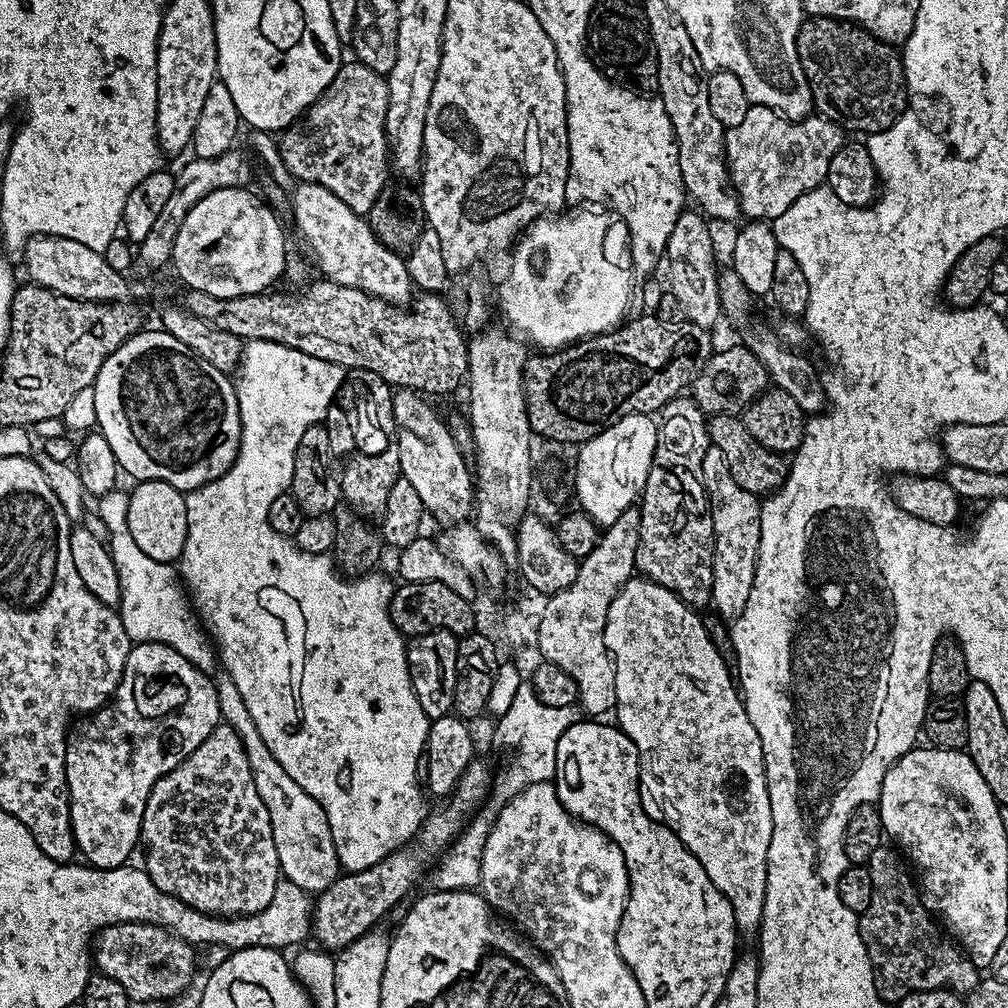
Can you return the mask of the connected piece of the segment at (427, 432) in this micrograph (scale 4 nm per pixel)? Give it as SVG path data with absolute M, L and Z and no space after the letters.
M401 388L393 391L392 409L396 419L396 439L394 443L398 446L398 458L400 459L400 475L405 476L418 490L418 498L422 498L425 509L429 513L437 512L445 516L448 522L464 522L474 512L474 472L464 461L465 453L456 444L452 436L452 428L440 421L440 416L427 404L421 393L414 392L410 388Z

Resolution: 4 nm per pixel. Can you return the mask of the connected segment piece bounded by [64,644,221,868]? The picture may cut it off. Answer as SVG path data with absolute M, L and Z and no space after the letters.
M136 644L129 647L124 673L115 690L114 699L105 704L103 708L91 713L87 718L81 719L84 720L81 724L73 723L71 725L66 746L66 758L64 759L66 782L68 783L68 813L72 819L72 833L76 839L79 855L81 857L84 855L88 859L85 861L93 868L122 868L131 861L128 859L131 858L132 851L141 843L142 814L146 810L150 790L154 790L154 782L158 782L158 778L162 778L170 770L174 770L187 756L194 754L194 750L198 750L198 746L202 746L202 742L213 732L217 724L221 723L218 694L213 677L211 675L208 677L198 665L191 664L180 652L183 651L171 644Z

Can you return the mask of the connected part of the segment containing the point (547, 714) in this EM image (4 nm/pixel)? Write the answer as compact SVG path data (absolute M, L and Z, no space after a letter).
M521 681L506 714L497 717L492 734L494 744L498 748L514 750L514 759L498 775L493 777L489 796L481 808L472 816L463 832L450 848L452 854L452 881L450 887L454 890L465 890L468 884L468 864L475 865L480 858L482 838L487 836L493 821L506 802L512 800L528 786L545 784L553 781L557 768L557 746L562 734L580 718L577 707L546 706L537 695L529 681Z

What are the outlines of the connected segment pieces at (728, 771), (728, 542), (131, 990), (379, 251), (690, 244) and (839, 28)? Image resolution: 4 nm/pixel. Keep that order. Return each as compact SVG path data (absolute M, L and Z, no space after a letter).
M633 578L626 581L620 587L619 594L610 602L610 610L606 618L606 630L604 641L608 647L608 653L612 655L614 666L614 686L616 687L616 707L614 709L615 723L621 732L632 739L636 747L636 753L640 756L640 786L641 789L660 807L659 815L663 823L684 844L698 862L706 870L710 882L718 886L718 890L730 902L734 910L734 922L737 933L759 933L764 922L764 903L766 902L766 870L768 869L768 851L770 850L770 838L772 837L772 815L770 814L770 794L766 782L766 770L762 758L762 738L758 738L758 730L754 730L754 722L750 722L750 714L746 714L744 701L737 685L734 683L733 673L724 665L716 644L712 641L710 633L704 629L704 624L696 616L689 605L685 604L676 593L668 586L655 584L647 578Z
M708 447L706 458L702 458L702 474L716 535L710 604L713 609L716 607L717 614L725 622L731 622L740 617L742 610L746 610L746 601L756 581L756 563L760 557L761 501L734 482L734 474L730 474L726 458L722 458L722 450Z
M139 920L106 926L96 933L90 948L90 956L98 972L116 980L136 1006L180 995L194 978L194 952L195 947L186 943L171 929L163 928L161 924L145 924Z
M303 182L295 186L297 188L290 192L292 216L296 219L296 228L305 246L312 251L317 266L324 271L321 273L342 286L360 288L391 304L407 305L413 299L414 285L405 257L387 249L374 236L367 219L354 214L354 210L350 210L342 198L330 194L330 190Z
M685 210L681 212L680 217L674 222L674 230L670 230L670 238L668 245L664 251L666 257L666 268L668 264L668 280L670 290L674 294L674 298L678 298L678 302L682 302L684 307L684 315L687 323L697 324L703 328L715 329L715 324L722 317L722 309L720 303L720 276L718 269L716 270L716 248L712 245L712 232L708 229L709 221L705 219L699 211Z
M809 15L800 24L796 49L802 62L802 70L808 79L808 88L812 91L815 111L824 119L834 121L849 133L852 131L871 134L886 130L899 118L906 103L904 62L901 53L893 45L885 44L867 28L849 20Z

